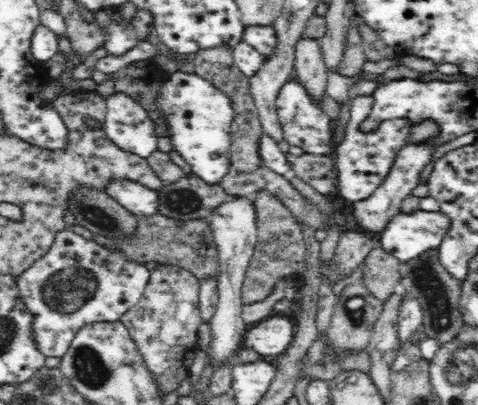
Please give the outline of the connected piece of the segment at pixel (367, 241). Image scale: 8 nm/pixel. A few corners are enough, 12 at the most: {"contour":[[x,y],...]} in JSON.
{"contour":[[363,229],[341,232],[334,257],[349,275],[381,243]]}

